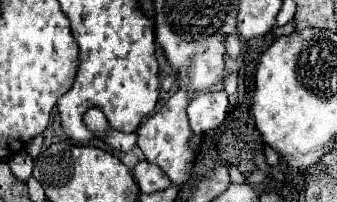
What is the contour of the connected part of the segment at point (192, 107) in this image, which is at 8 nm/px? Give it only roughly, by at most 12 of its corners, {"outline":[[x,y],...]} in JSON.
{"outline":[[205,92],[187,110],[193,132],[221,126],[229,100],[225,92]]}

